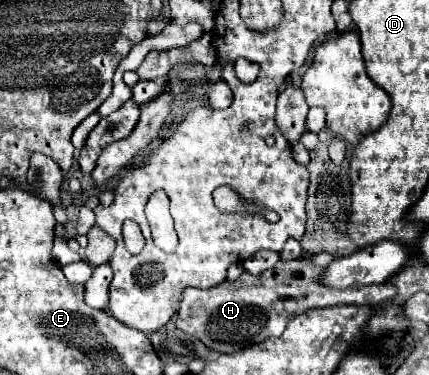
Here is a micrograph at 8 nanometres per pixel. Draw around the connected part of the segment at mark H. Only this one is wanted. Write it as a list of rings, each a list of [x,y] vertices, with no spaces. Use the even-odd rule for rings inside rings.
[[[301,256],[291,262],[279,260],[273,270],[265,270],[259,276],[253,276],[251,272],[243,270],[243,274],[237,280],[223,280],[221,284],[209,290],[185,288],[177,312],[177,328],[197,336],[215,352],[227,352],[227,348],[233,346],[239,352],[251,344],[265,342],[271,336],[281,336],[287,322],[309,308],[337,304],[381,306],[383,302],[393,300],[397,294],[397,288],[391,282],[335,290],[323,284],[323,276],[325,268],[317,266],[309,256]]]

